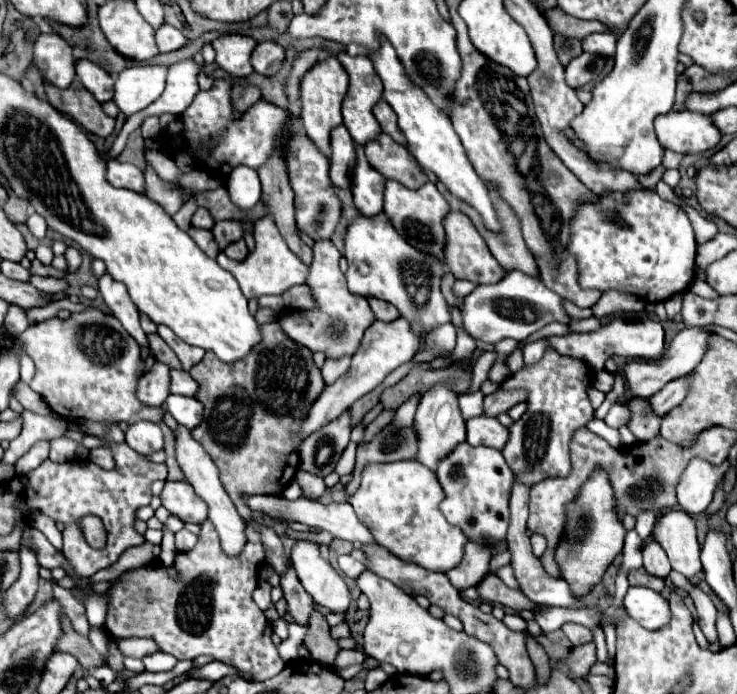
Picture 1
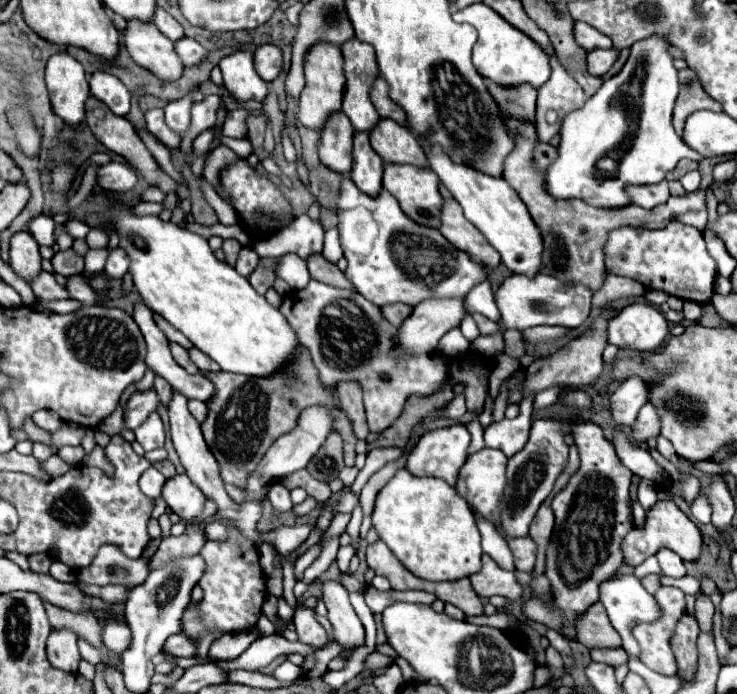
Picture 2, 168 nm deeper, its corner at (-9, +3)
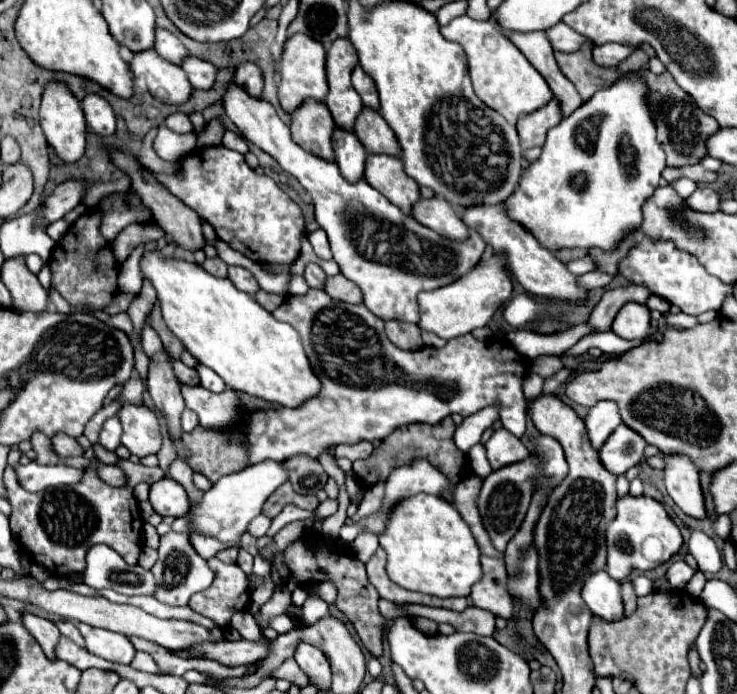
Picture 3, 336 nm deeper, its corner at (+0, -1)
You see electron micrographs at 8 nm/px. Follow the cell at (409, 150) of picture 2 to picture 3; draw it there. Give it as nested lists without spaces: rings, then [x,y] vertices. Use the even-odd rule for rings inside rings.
[[[364,108],[356,120],[354,134],[358,136],[358,140],[370,154],[402,156],[402,148],[394,136],[392,128],[380,116],[380,112],[372,112],[370,108]]]

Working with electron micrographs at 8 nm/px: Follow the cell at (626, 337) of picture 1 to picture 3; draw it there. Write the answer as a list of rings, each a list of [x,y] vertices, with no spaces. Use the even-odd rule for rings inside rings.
[[[638,302],[624,304],[614,318],[612,332],[624,340],[644,340],[650,332],[650,310]]]

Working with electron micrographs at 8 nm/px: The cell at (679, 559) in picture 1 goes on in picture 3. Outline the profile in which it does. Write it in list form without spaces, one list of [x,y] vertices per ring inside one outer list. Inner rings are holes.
[[[626,496],[618,498],[616,502],[618,514],[616,522],[608,526],[606,532],[606,544],[608,544],[608,566],[606,572],[616,578],[624,580],[632,568],[636,570],[650,570],[660,566],[662,562],[670,560],[682,546],[682,534],[680,528],[674,524],[674,520],[668,516],[664,506],[648,496]]]

